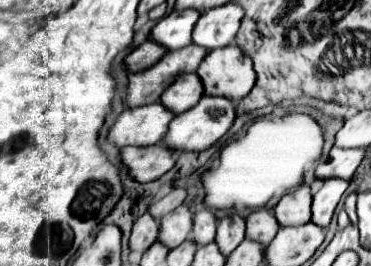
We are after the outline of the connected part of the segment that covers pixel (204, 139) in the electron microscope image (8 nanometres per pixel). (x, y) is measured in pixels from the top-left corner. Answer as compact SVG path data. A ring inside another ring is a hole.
M202 97L196 107L176 115L170 121L162 143L174 151L204 151L204 149L212 147L230 129L234 117L236 115L234 115L232 101L226 101L224 97Z

